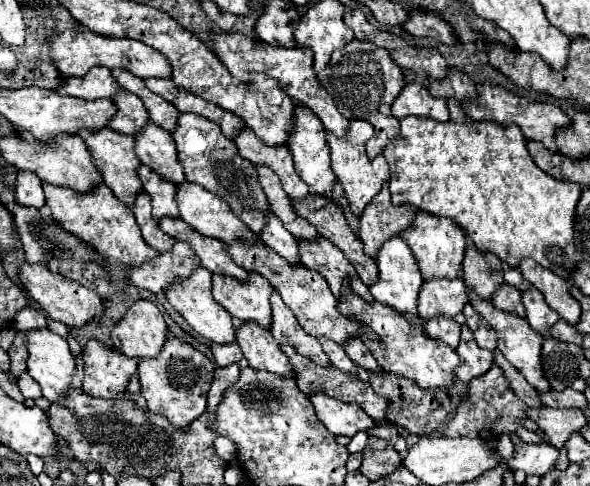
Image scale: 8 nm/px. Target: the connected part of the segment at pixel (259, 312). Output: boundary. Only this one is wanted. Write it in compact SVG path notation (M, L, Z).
M250 273L248 283L236 281L232 277L214 275L212 277L212 295L216 301L226 307L226 311L240 319L242 323L254 321L262 329L270 329L272 325L272 309L270 295L274 287L256 273Z

